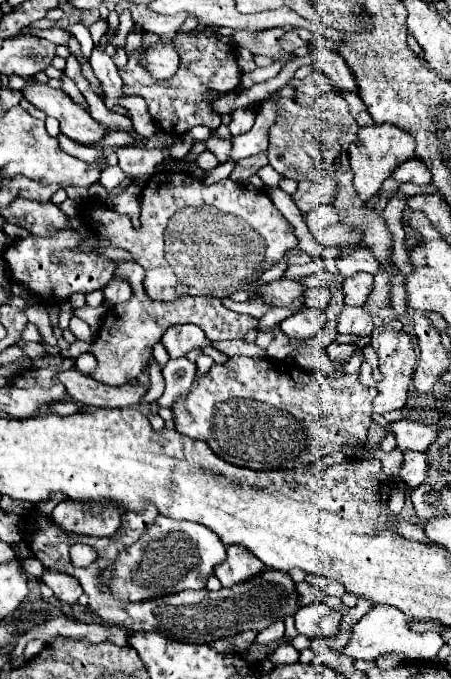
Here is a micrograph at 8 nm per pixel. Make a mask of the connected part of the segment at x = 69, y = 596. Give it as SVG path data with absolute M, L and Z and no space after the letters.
M44 571L42 573L42 581L54 591L54 595L60 599L60 601L64 601L64 603L76 603L78 601L78 597L84 593L82 589L80 589L80 583L74 579L74 577L70 577L70 575L66 575L66 573L58 573L58 571Z

